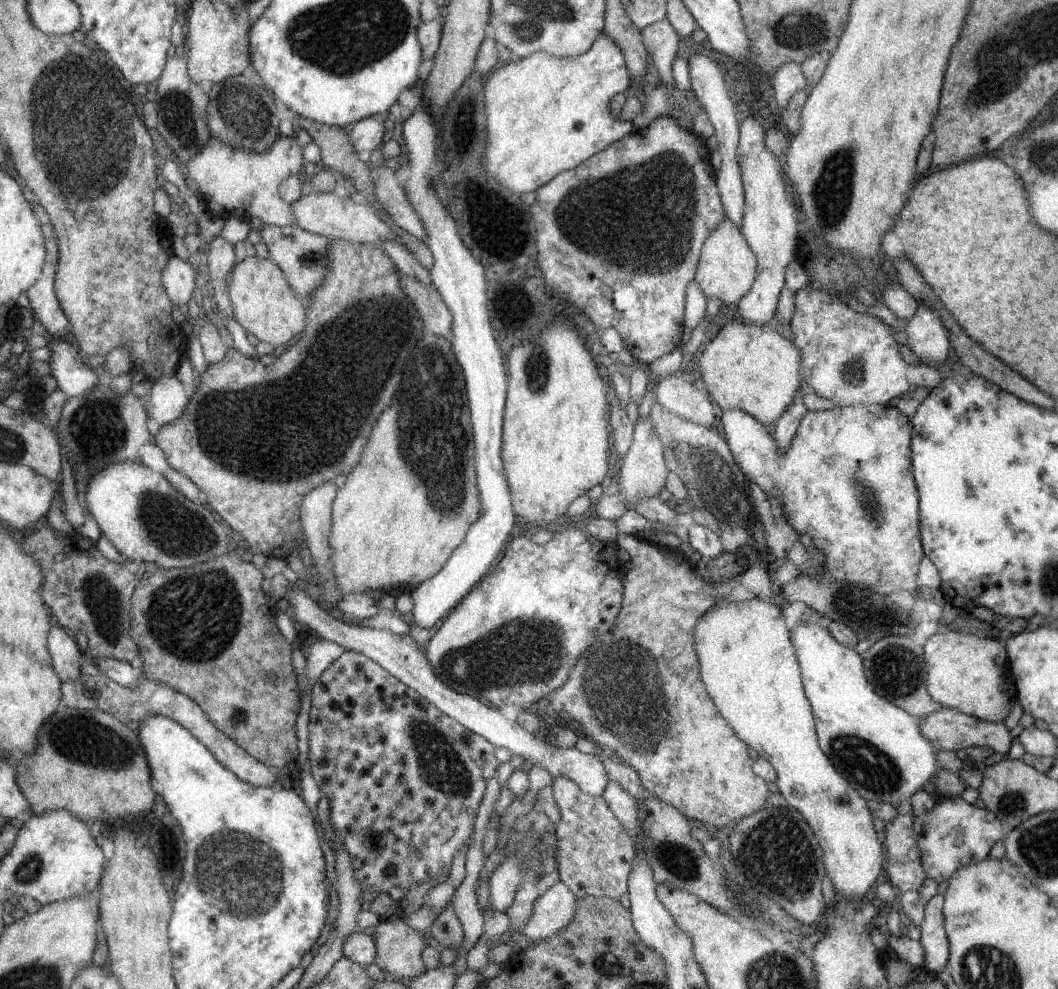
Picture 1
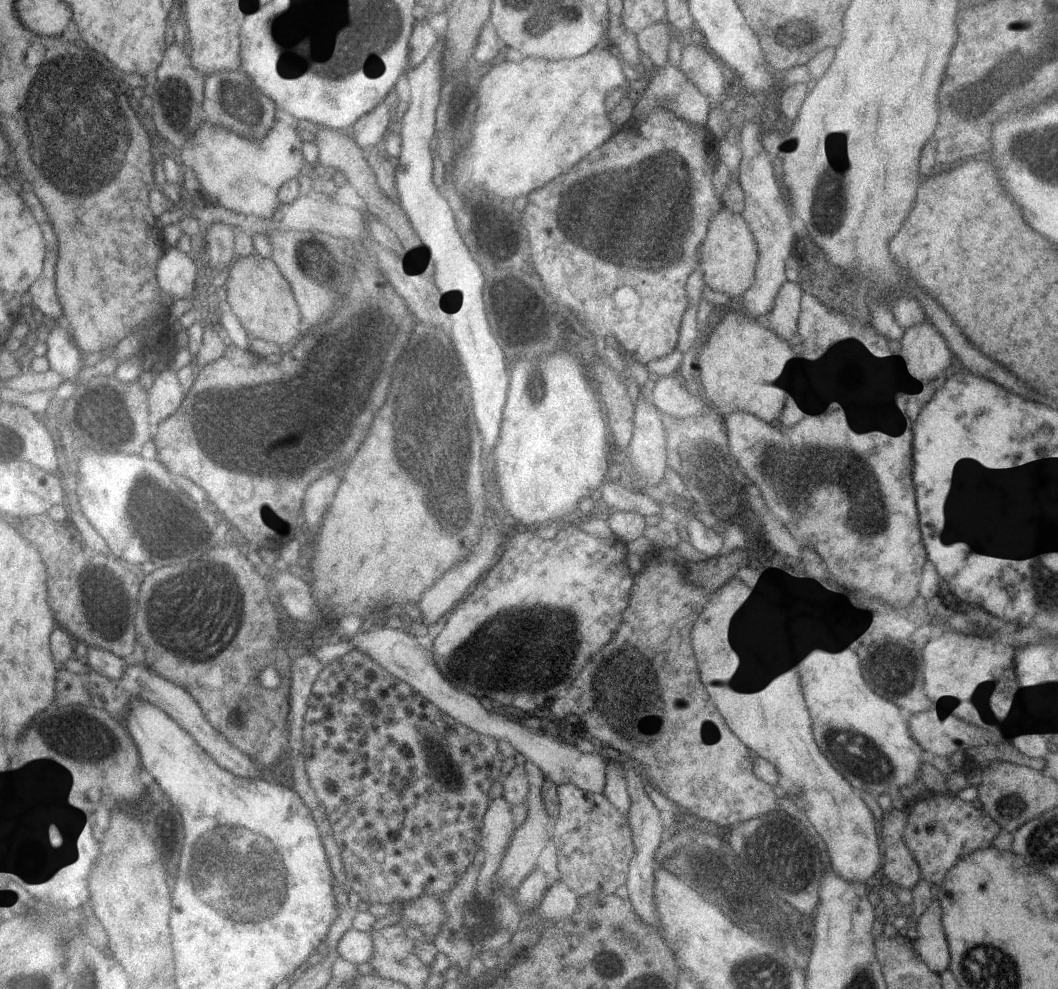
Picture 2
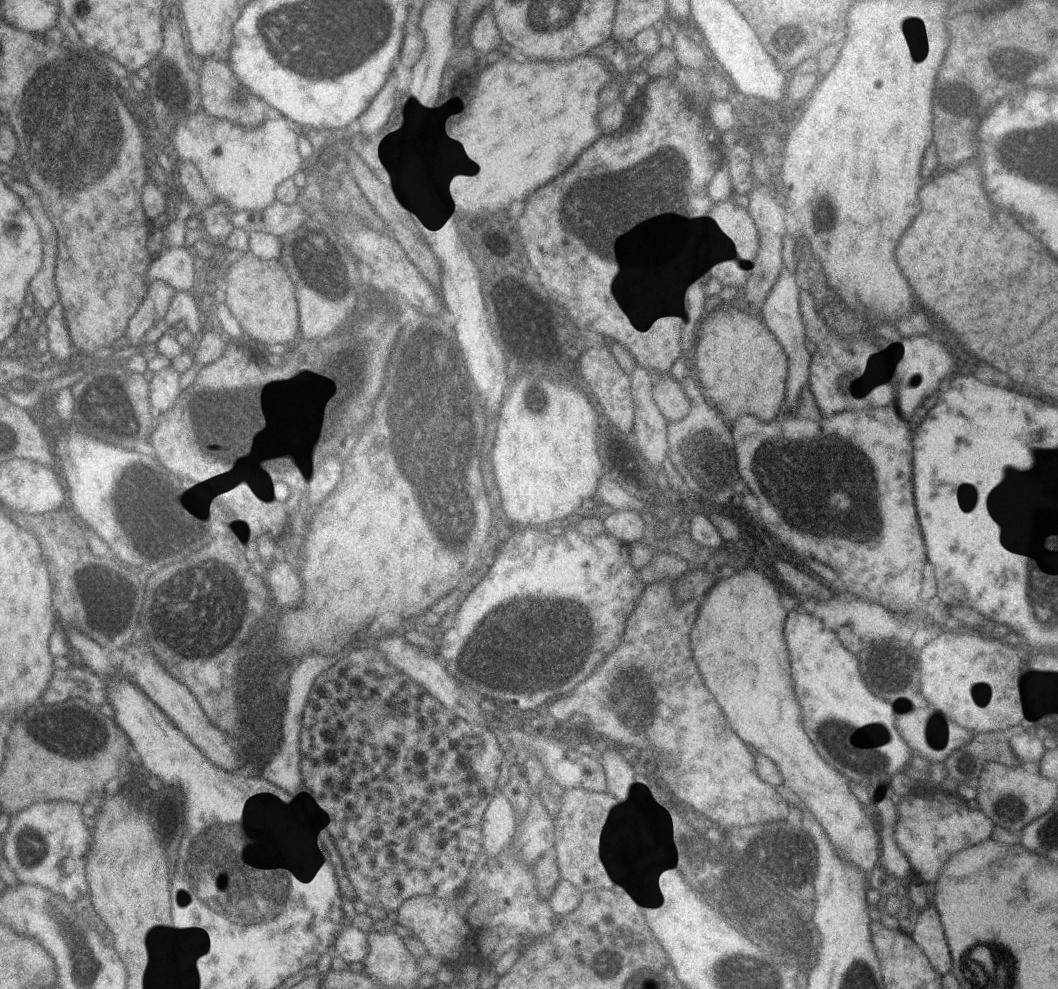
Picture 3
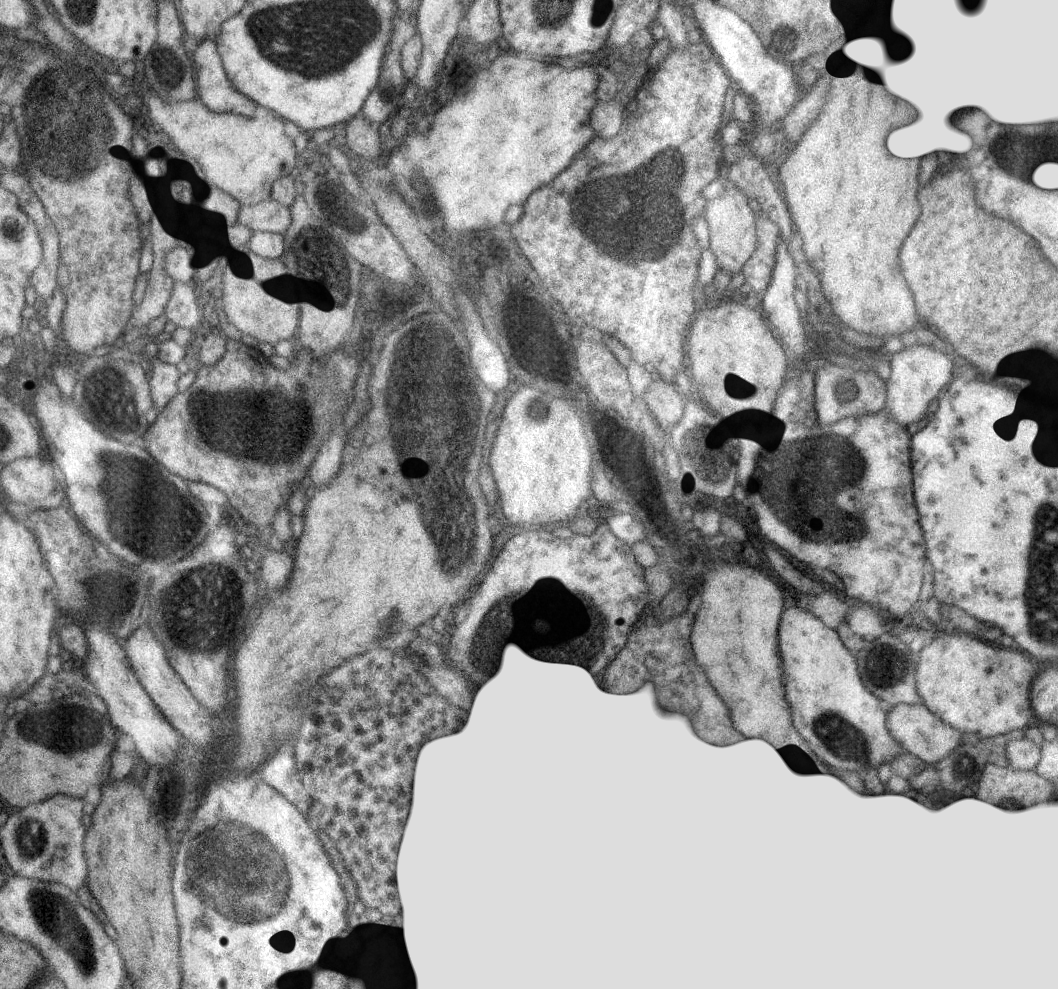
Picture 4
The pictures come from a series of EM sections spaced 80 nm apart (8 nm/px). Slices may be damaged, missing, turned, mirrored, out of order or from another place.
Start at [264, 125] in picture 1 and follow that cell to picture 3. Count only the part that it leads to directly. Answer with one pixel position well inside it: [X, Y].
[223, 96]

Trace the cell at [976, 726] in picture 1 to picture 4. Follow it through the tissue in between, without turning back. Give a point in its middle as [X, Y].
[919, 731]

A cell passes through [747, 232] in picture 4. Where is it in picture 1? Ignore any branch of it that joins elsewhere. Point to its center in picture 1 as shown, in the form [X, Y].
[726, 268]

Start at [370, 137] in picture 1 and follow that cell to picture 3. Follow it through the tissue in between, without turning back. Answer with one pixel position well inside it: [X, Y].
[379, 113]

